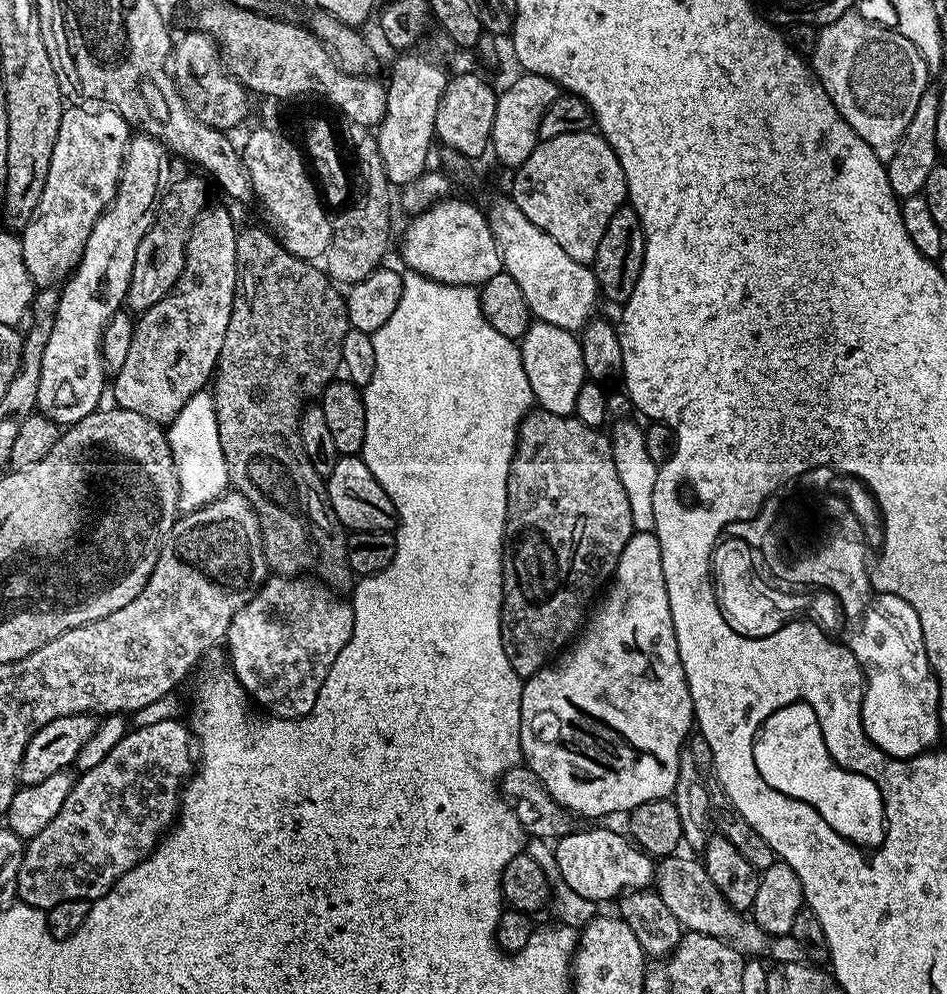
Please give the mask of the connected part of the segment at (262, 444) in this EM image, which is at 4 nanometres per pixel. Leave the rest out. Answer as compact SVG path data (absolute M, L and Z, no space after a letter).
M241 227L236 233L236 297L232 303L230 322L226 326L226 342L222 342L220 363L214 373L214 399L216 401L216 421L218 422L218 438L222 442L222 454L226 458L229 485L252 504L252 509L260 517L260 529L264 538L264 553L269 569L280 576L303 577L304 572L313 572L315 579L321 585L332 590L351 589L354 584L354 574L346 558L348 536L346 529L338 522L334 510L330 506L328 485L326 480L319 476L311 465L310 458L303 448L303 439L300 436L300 419L310 402L315 401L329 384L337 379L344 359L342 358L342 342L346 342L346 334L350 330L348 322L348 305L341 289L330 279L327 271L321 270L315 263L291 256L271 231L264 228Z

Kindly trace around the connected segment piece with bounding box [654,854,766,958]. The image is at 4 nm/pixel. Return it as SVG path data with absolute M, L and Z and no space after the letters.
M680 854L663 857L654 872L654 888L660 893L662 902L670 906L670 914L674 914L674 918L678 918L687 931L727 940L748 958L759 957L763 948L765 951L766 933L752 919L745 918L720 899L720 891L714 882L710 882L708 872L699 859L683 860Z

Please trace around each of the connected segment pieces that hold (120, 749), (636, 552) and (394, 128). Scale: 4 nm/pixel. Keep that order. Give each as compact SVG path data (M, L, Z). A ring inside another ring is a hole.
M179 719L168 720L155 723L154 726L142 726L129 730L122 738L122 742L118 742L118 746L114 746L114 750L110 750L110 754L106 754L106 758L102 758L102 762L98 762L98 766L94 766L94 770L86 770L75 777L69 797L66 798L66 802L63 803L54 820L40 834L27 841L22 866L18 870L18 878L16 879L16 895L19 903L28 904L32 908L47 910L58 906L58 902L70 902L70 898L91 902L106 895L116 885L116 881L120 879L122 874L129 872L149 852L156 850L157 844L160 843L165 833L171 829L178 815L182 789L193 771L194 737L187 723L181 722Z
M633 531L630 542L626 542L626 550L622 550L622 558L618 558L618 566L612 573L612 579L606 588L607 592L608 597L604 601L603 599L599 601L600 609L598 604L595 611L591 613L590 619L583 625L582 631L575 637L571 647L541 672L523 681L524 689L520 707L520 751L523 763L530 770L534 770L534 774L540 779L546 791L564 809L577 817L578 815L608 816L611 812L627 814L632 809L642 806L642 802L671 797L675 790L675 783L678 782L680 752L686 748L684 739L687 738L688 731L693 731L694 728L692 699L686 682L686 670L682 670L682 658L678 654L674 618L670 618L670 598L666 594L666 578L662 574L662 550L656 535L652 532Z
M404 50L392 64L392 73L386 79L386 114L382 122L376 125L374 135L378 142L378 154L382 158L382 166L386 170L389 185L403 186L414 182L429 167L428 155L432 152L436 135L436 119L438 118L438 102L442 102L442 94L446 90L450 76L432 56L417 50Z

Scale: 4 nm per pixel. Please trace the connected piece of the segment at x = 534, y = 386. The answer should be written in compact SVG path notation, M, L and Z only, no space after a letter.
M536 320L529 324L518 347L526 378L530 382L533 401L550 414L573 415L574 402L578 402L578 390L582 390L586 379L579 339L558 326L550 326L542 320Z

